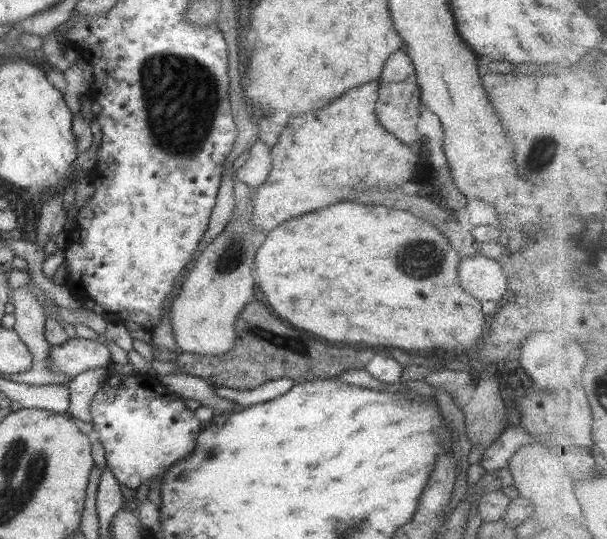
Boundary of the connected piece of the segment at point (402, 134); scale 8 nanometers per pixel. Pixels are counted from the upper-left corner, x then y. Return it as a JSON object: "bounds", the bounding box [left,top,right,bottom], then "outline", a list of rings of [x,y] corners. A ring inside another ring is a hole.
{"bounds":[374,80,423,150],"outline":[[[405,80],[378,84],[378,97],[374,108],[377,122],[404,145],[416,150],[423,144],[416,131],[420,110],[420,88]]]}

